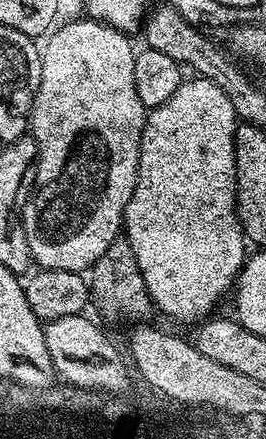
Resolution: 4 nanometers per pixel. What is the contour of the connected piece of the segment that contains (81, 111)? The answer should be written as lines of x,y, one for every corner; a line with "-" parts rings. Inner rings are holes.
89,16
81,17
76,19
75,22
64,23
62,27
59,25
45,39
45,42
47,41
46,46
44,42
40,50
42,55
40,84
34,97
34,107
30,109
28,119
34,139
38,141
38,160
36,169
32,174
34,191
31,192
30,199
28,199
28,194
24,205
21,207
20,221
22,236
28,240
31,259
43,270
89,271
90,267
96,264
96,260
100,260
100,256
104,256
104,252
108,252
108,244
112,244
112,240
116,240
123,233
128,200
132,200
132,192
136,188
136,180
138,179
138,157
140,156
140,144
142,143
142,129
146,123
148,113
147,106
140,104
140,96
136,96
136,72
134,71
136,46
130,43
133,41
122,31
112,28
106,22
97,22
95,18

